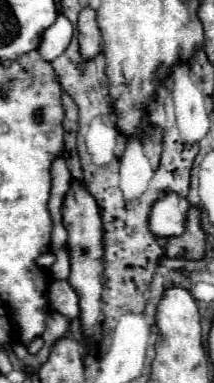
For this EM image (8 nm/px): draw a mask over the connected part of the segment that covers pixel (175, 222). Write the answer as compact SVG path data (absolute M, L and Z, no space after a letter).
M177 193L163 195L151 209L149 231L153 237L177 237L185 231L185 205Z

